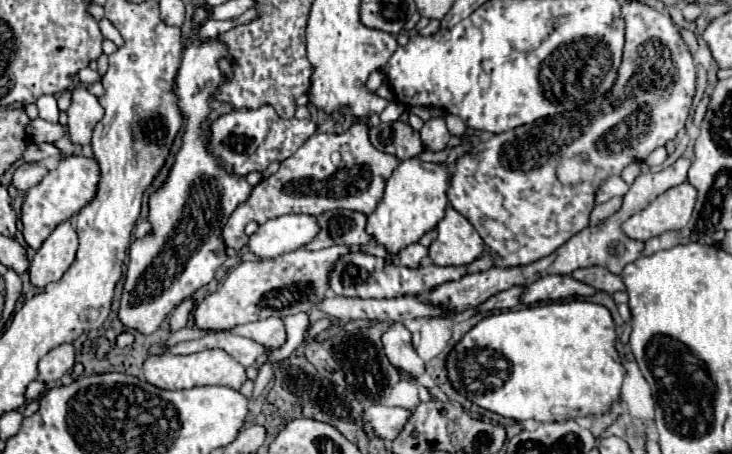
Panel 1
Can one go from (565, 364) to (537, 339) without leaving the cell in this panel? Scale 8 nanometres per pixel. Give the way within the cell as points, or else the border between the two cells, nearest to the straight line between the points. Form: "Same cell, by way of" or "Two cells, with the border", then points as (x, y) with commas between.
Same cell, by way of (550, 356)

